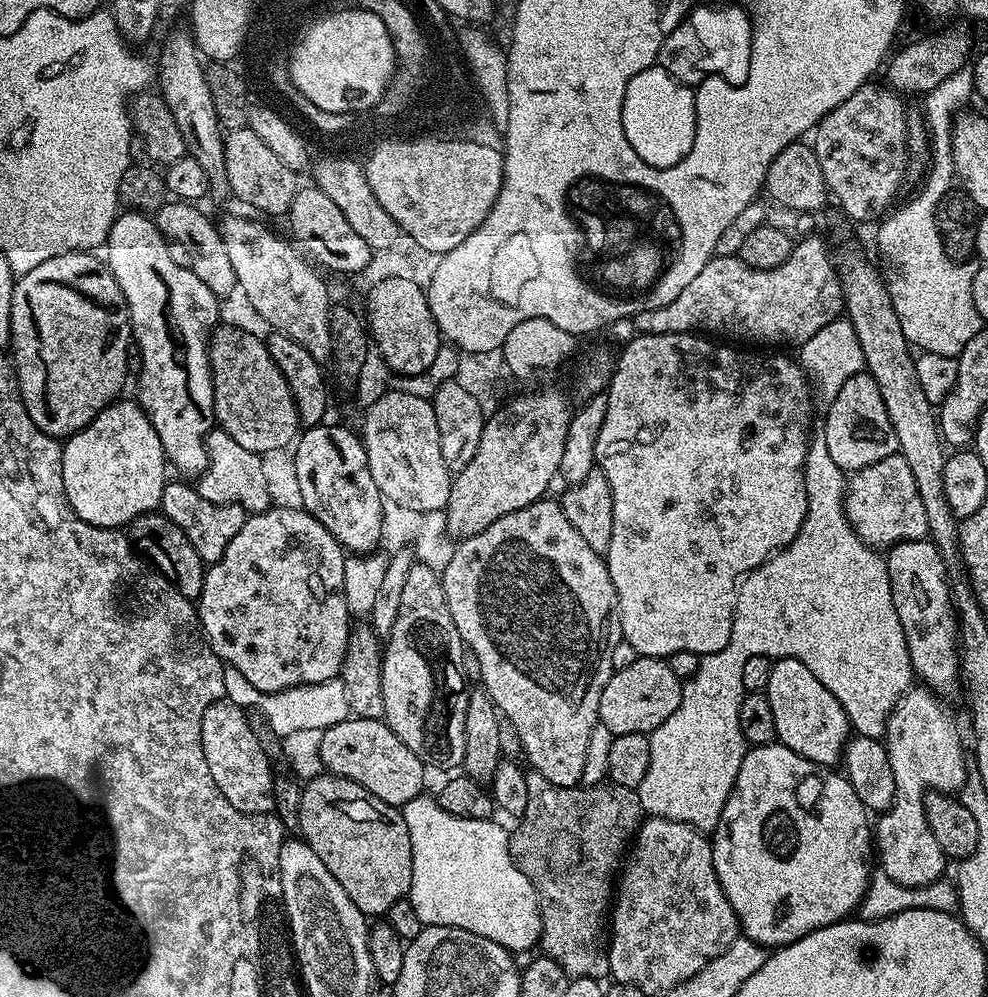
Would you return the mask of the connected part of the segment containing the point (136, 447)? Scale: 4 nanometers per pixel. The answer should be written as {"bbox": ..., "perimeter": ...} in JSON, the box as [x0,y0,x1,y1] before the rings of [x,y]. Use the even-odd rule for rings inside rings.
{"bbox":[62,398,166,530],"perimeter":[[[121,398],[109,408],[103,408],[86,427],[67,437],[62,444],[62,482],[66,498],[78,518],[99,528],[120,530],[142,514],[157,511],[166,483],[164,468],[166,457],[162,442],[150,418],[135,399]]]}

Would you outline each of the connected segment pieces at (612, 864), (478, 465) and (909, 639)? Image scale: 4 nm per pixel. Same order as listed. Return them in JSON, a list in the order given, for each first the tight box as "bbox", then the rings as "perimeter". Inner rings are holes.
[{"bbox":[508,774,642,981],"perimeter":[[[532,774],[528,776],[528,786],[526,810],[519,817],[517,828],[511,829],[508,845],[512,861],[518,866],[518,870],[522,870],[522,874],[526,874],[526,878],[530,878],[540,898],[540,921],[544,930],[540,934],[539,947],[543,955],[562,966],[569,979],[590,977],[591,980],[601,981],[610,974],[608,921],[616,879],[622,864],[622,853],[627,851],[642,823],[640,799],[636,789],[611,782],[592,787],[560,787],[547,782],[546,778]],[[577,839],[580,840],[580,858],[576,858],[576,852],[570,852],[566,847]]]},{"bbox":[444,388,573,542],"perimeter":[[[548,388],[545,392],[516,396],[509,404],[501,403],[497,412],[485,419],[478,450],[474,450],[474,458],[466,462],[464,469],[453,475],[450,498],[444,507],[446,530],[453,541],[459,542],[474,534],[482,534],[482,530],[498,522],[498,518],[514,510],[522,510],[535,500],[543,500],[549,495],[548,487],[552,479],[557,479],[560,470],[562,450],[566,447],[566,430],[572,421],[573,411],[573,405],[568,405],[567,398],[558,389]]]},{"bbox":[887,539,961,690],"perimeter":[[[931,539],[903,540],[887,549],[888,573],[894,594],[894,608],[898,610],[898,622],[906,634],[906,646],[910,650],[913,673],[920,676],[933,690],[948,688],[957,683],[961,675],[958,651],[958,625],[956,610],[952,606],[952,589],[948,580],[948,568],[943,554]]]}]

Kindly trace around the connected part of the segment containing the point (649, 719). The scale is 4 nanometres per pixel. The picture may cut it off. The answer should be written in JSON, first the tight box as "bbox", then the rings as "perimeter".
{"bbox":[599,656,683,736],"perimeter":[[[637,656],[634,662],[630,662],[630,666],[626,666],[626,670],[613,671],[612,677],[606,682],[600,699],[599,723],[604,724],[614,736],[639,732],[650,734],[655,728],[662,726],[662,722],[666,722],[666,718],[674,714],[674,710],[678,710],[683,693],[682,680],[674,674],[667,659],[659,656]]]}

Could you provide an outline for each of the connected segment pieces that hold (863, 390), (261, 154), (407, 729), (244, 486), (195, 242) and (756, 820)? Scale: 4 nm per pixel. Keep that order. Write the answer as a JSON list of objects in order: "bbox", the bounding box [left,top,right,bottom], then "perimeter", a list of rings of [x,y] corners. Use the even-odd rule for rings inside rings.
[{"bbox":[822,370,899,474],"perimeter":[[[867,370],[848,378],[827,407],[822,437],[826,442],[826,449],[830,450],[830,458],[834,458],[836,465],[846,474],[857,472],[866,466],[872,466],[874,462],[882,462],[882,458],[890,458],[899,453],[898,438],[894,434],[894,426],[890,426],[890,414],[886,414],[878,382],[874,382]]]},{"bbox":[223,129,298,217],"perimeter":[[[234,129],[223,137],[223,142],[226,173],[233,197],[268,216],[283,217],[298,191],[297,173],[292,172],[286,162],[280,161],[253,130]]]},{"bbox":[380,562,468,768],"perimeter":[[[419,562],[413,563],[410,574],[406,574],[406,587],[402,590],[402,606],[398,606],[398,618],[394,618],[392,632],[386,638],[380,661],[382,682],[383,719],[418,754],[425,765],[437,764],[440,768],[463,765],[466,754],[466,702],[468,692],[464,670],[460,668],[464,640],[450,618],[450,606],[446,606],[446,594],[441,573],[435,572]]]},{"bbox":[198,430,274,514],"perimeter":[[[222,430],[209,432],[207,442],[208,469],[198,478],[202,498],[210,498],[210,502],[219,504],[237,504],[248,514],[266,511],[273,503],[274,496],[270,491],[270,481],[266,474],[262,474],[261,453],[238,446],[238,442],[234,442],[234,438]]]},{"bbox":[154,199,238,298],"perimeter":[[[173,199],[171,202],[163,203],[154,212],[154,219],[160,233],[177,249],[180,247],[188,255],[186,263],[192,272],[198,274],[198,278],[202,278],[203,284],[210,286],[217,298],[223,298],[238,286],[234,266],[230,263],[230,254],[226,254],[226,242],[220,234],[219,227],[215,223],[212,225],[211,218],[207,216],[209,213],[201,208],[186,200]]]},{"bbox":[711,742,874,950],"perimeter":[[[773,742],[758,744],[749,747],[744,754],[744,761],[738,770],[738,778],[732,787],[730,798],[722,810],[722,818],[718,826],[711,833],[712,857],[714,870],[718,874],[718,882],[734,910],[737,922],[740,923],[740,932],[754,942],[764,945],[765,949],[775,950],[786,944],[793,944],[798,938],[810,934],[814,930],[822,930],[839,920],[849,919],[859,909],[860,899],[868,889],[868,878],[874,871],[874,828],[870,823],[868,807],[854,794],[854,786],[839,771],[823,764],[815,764],[802,754],[794,754],[785,744]]]}]

